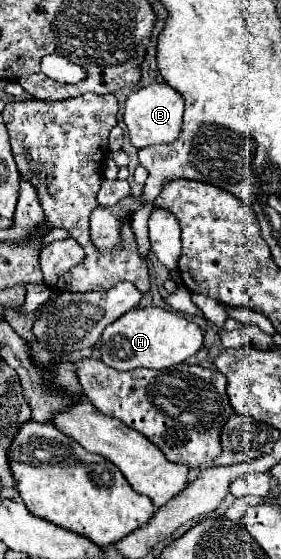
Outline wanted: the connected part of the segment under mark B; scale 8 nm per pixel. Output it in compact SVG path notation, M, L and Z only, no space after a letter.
M151 83L147 87L135 89L125 99L123 121L129 129L131 145L137 149L177 139L181 129L181 117L183 117L183 97L167 83Z

